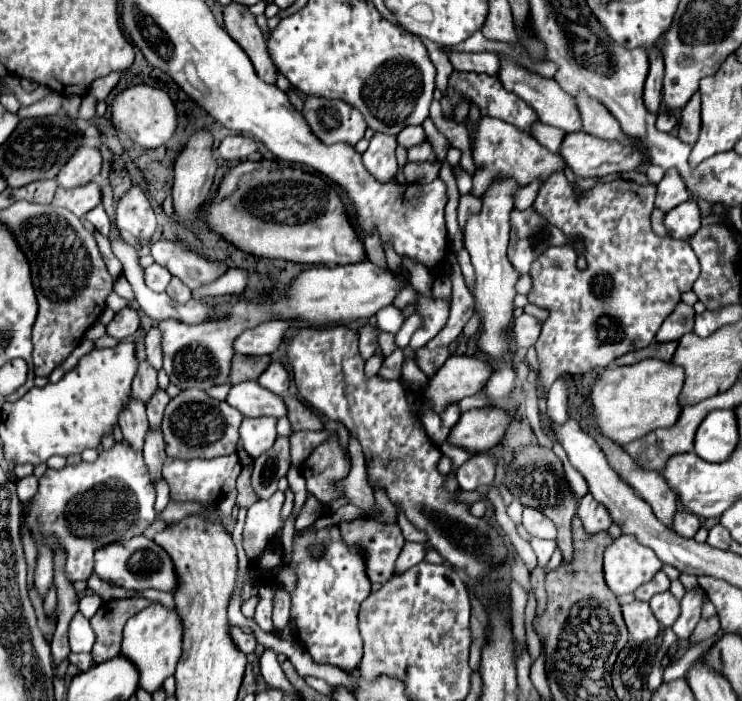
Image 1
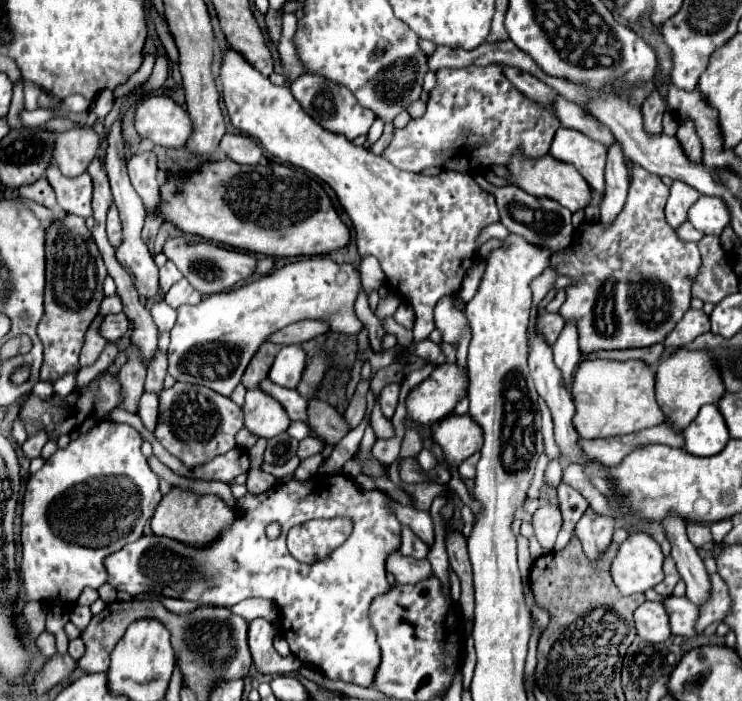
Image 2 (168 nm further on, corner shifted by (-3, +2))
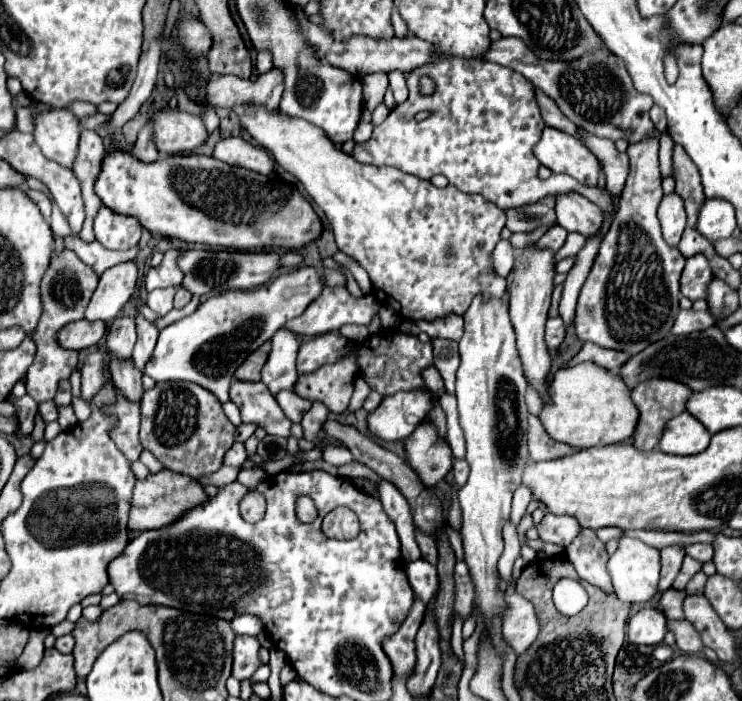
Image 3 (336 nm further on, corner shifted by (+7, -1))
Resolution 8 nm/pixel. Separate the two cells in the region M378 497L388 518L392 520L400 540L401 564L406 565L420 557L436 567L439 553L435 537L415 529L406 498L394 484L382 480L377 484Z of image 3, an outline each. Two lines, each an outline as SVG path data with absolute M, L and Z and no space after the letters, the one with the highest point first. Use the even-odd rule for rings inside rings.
M383 479L377 485L382 507L398 533L401 545L401 564L406 565L418 560L421 557L420 547L416 543L415 526L408 501L388 480Z
M415 529L415 539L416 543L418 543L418 546L420 547L420 553L423 560L426 560L426 562L436 567L439 553L435 537L421 532L420 529Z

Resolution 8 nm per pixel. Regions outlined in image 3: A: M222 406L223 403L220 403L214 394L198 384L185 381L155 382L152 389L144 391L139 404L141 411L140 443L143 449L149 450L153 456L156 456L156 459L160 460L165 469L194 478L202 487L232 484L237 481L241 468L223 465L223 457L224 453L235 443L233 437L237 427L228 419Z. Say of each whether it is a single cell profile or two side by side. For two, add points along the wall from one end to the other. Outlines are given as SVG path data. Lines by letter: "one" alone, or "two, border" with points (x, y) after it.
A: two, border (222, 465), (214, 472), (194, 478)

